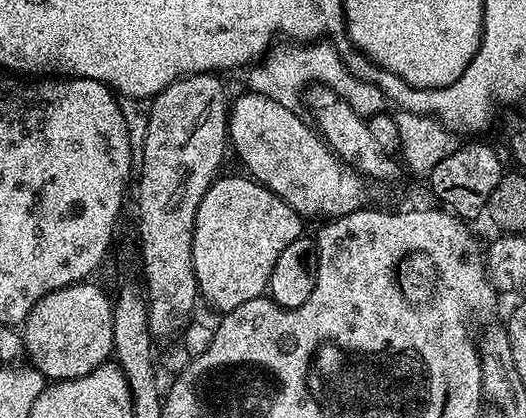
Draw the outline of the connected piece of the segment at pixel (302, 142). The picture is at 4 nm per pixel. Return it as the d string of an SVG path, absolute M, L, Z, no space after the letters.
M243 91L243 96L233 97L228 108L228 144L238 155L238 160L243 164L245 171L259 184L272 190L292 210L296 210L303 218L315 216L318 222L334 220L344 214L352 214L357 208L367 207L366 185L363 175L354 168L350 168L326 144L322 136L309 123L305 124L294 108L285 108L280 102L268 98L259 92Z

